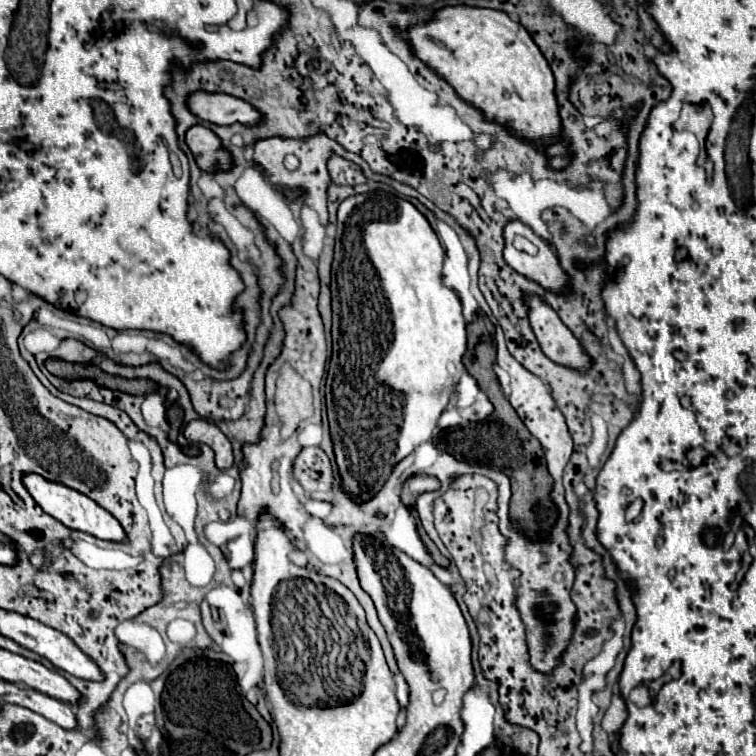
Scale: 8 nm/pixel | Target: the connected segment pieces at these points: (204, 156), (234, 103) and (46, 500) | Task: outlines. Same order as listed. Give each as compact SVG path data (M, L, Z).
M189 127L185 133L185 143L189 145L197 165L201 171L213 171L213 169L229 169L231 167L231 157L227 151L223 151L219 137L203 127Z
M195 91L187 97L189 111L203 121L217 123L217 125L231 125L235 121L253 125L259 121L259 113L243 99L225 95L225 93L207 93Z
M25 473L21 477L21 481L25 483L25 489L29 493L33 493L33 499L39 501L39 507L49 513L51 517L59 519L63 525L71 527L71 529L77 529L77 531L85 531L93 537L99 537L99 539L109 539L109 541L121 541L125 539L125 533L123 533L123 527L119 525L119 521L109 513L105 511L103 507L99 507L93 499L89 499L87 495L79 493L79 491L73 491L71 487L65 487L63 483L53 483L37 473Z

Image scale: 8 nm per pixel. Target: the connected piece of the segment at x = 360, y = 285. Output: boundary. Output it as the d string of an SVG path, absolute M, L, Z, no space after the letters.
M369 191L361 195L351 195L341 201L337 211L337 237L335 237L335 257L331 267L331 297L333 297L333 353L327 369L327 381L325 381L325 405L327 405L327 417L329 417L329 433L333 441L335 451L335 463L341 477L341 489L355 501L365 503L373 499L389 475L393 473L395 465L405 459L417 445L431 439L433 429L437 427L441 411L449 403L449 389L457 385L461 373L465 371L461 357L467 351L467 333L465 333L465 319L461 313L459 297L447 289L441 283L441 269L443 269L443 247L431 229L429 221L415 205L411 205L407 199L393 197L385 191Z

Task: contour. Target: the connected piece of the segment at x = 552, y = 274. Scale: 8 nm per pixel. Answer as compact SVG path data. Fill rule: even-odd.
M511 221L505 227L503 235L505 235L503 257L507 265L513 267L519 275L533 279L535 283L541 283L541 287L549 287L549 291L565 291L565 287L569 287L569 275L565 275L565 271L561 269L555 251L527 225L523 225L521 221ZM517 235L529 239L537 247L537 255L527 255L517 251L513 247L513 239Z

